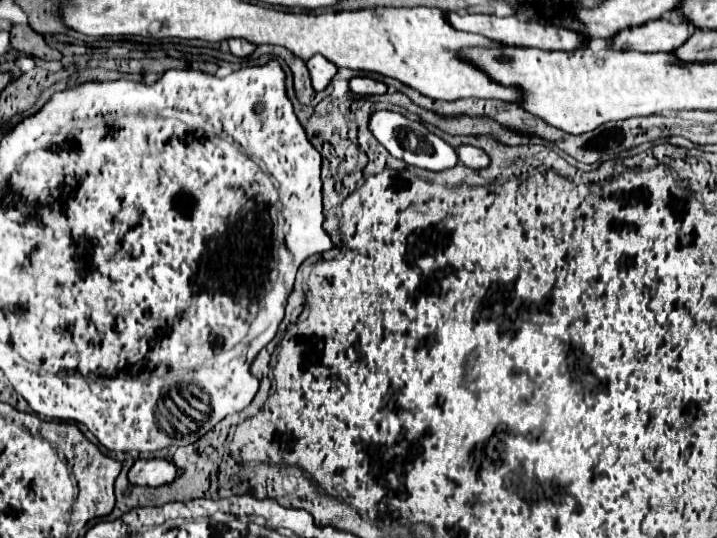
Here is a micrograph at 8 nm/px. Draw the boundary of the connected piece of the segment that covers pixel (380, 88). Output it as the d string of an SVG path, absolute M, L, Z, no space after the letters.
M368 77L350 79L348 89L354 95L382 95L382 93L386 93L386 85L382 81L374 81L374 79L368 79Z

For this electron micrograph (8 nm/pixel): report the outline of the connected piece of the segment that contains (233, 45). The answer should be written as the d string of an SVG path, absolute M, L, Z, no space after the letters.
M232 39L232 41L228 41L228 45L230 45L230 53L236 57L248 57L256 49L252 43L248 43L244 39Z

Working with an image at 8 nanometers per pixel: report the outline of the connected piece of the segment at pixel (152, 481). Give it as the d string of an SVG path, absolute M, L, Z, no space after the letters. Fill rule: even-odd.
M138 459L134 461L128 481L132 485L148 485L148 487L160 487L166 483L172 483L176 477L176 467L168 463L166 459Z

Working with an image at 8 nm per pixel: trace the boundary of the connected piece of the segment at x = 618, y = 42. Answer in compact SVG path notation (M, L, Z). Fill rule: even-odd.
M680 11L663 14L656 20L648 21L648 25L640 25L640 29L624 29L624 33L616 33L616 37L608 39L608 47L612 49L634 49L642 53L656 53L656 51L674 51L680 47L688 35L690 25L684 21Z

